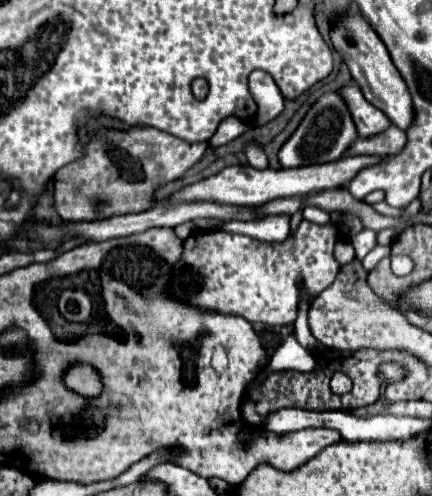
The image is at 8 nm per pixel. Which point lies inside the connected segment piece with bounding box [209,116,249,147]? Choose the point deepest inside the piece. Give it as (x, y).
(230, 128)

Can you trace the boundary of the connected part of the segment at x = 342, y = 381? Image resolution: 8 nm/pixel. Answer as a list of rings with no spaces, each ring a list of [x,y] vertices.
[[[334,372],[330,388],[332,388],[334,394],[346,394],[352,388],[352,380],[346,374],[342,374],[342,372]]]

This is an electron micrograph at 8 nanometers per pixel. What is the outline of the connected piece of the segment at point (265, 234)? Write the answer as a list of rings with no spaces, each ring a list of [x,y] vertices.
[[[280,214],[251,221],[233,220],[216,228],[230,234],[246,234],[258,242],[284,242],[290,234],[290,219],[291,216]]]

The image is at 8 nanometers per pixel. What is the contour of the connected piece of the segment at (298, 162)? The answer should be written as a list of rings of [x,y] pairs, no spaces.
[[[336,92],[324,94],[308,110],[306,118],[302,120],[298,130],[290,136],[290,140],[280,148],[280,152],[278,152],[280,168],[298,168],[298,166],[308,166],[310,162],[312,164],[334,162],[348,152],[350,144],[354,144],[354,138],[358,138],[356,124],[352,120],[352,114],[350,114],[346,102],[342,100],[342,96]]]

